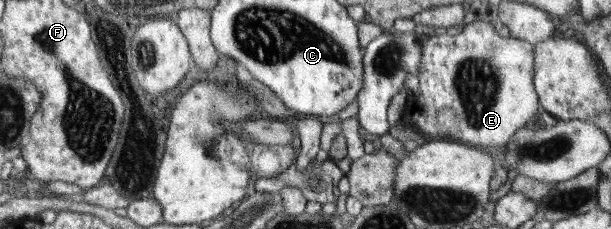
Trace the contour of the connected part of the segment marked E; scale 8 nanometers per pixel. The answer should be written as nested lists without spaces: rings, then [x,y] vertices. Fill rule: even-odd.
[[[474,21],[473,23],[466,24],[463,29],[456,30],[454,27],[440,30],[434,36],[426,35],[423,39],[420,39],[422,45],[422,58],[420,58],[420,72],[418,72],[420,80],[420,88],[418,89],[418,95],[410,94],[406,102],[406,110],[403,115],[403,119],[416,125],[419,131],[423,131],[430,135],[434,140],[448,140],[450,142],[460,142],[468,144],[476,148],[487,148],[487,147],[499,147],[504,146],[510,138],[513,137],[514,132],[518,128],[522,128],[528,125],[528,121],[536,115],[538,111],[538,93],[536,89],[536,81],[534,80],[534,71],[532,67],[536,63],[534,55],[532,55],[532,45],[526,40],[515,38],[510,36],[506,39],[500,37],[494,27],[490,23],[484,23],[484,21]]]

